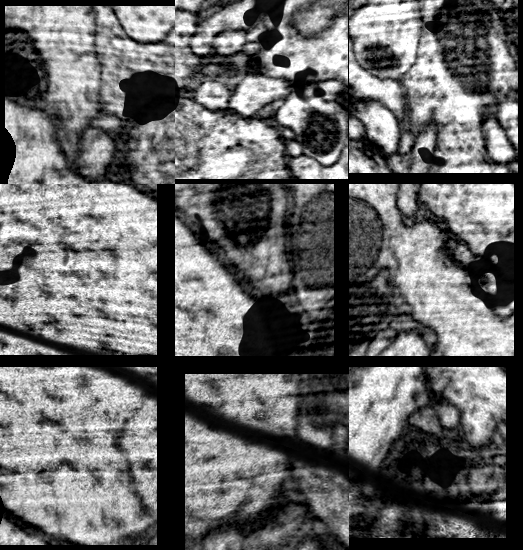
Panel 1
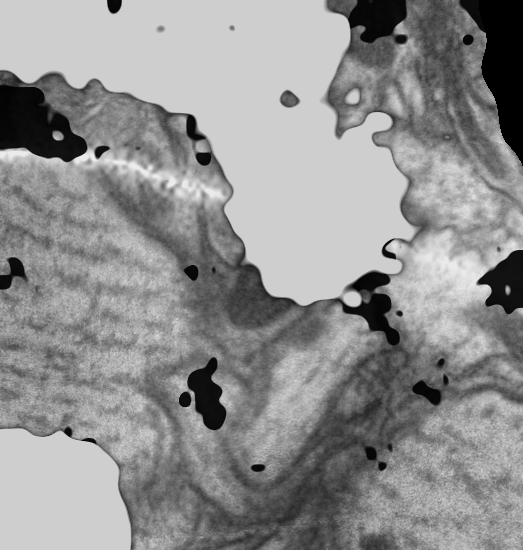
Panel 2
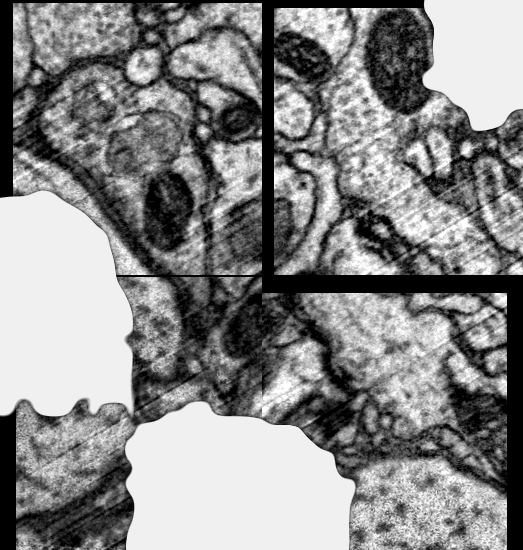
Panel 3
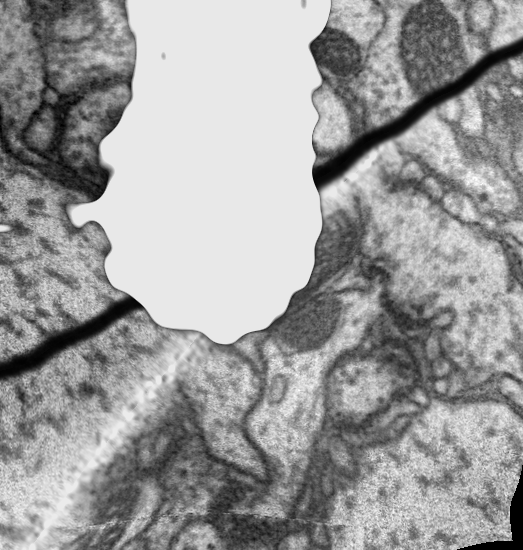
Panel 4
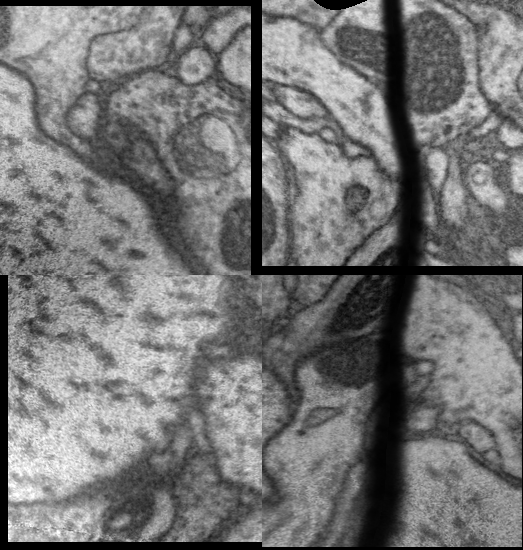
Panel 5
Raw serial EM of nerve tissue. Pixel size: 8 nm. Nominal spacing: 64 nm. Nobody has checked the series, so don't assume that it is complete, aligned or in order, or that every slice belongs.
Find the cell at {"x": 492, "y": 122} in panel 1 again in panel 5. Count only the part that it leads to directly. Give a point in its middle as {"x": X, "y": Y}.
{"x": 437, "y": 160}

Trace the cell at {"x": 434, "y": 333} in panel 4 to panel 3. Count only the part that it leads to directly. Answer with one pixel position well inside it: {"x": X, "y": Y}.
{"x": 370, "y": 415}

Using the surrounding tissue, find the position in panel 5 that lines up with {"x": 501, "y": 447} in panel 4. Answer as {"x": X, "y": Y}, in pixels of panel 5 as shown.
{"x": 446, "y": 488}

